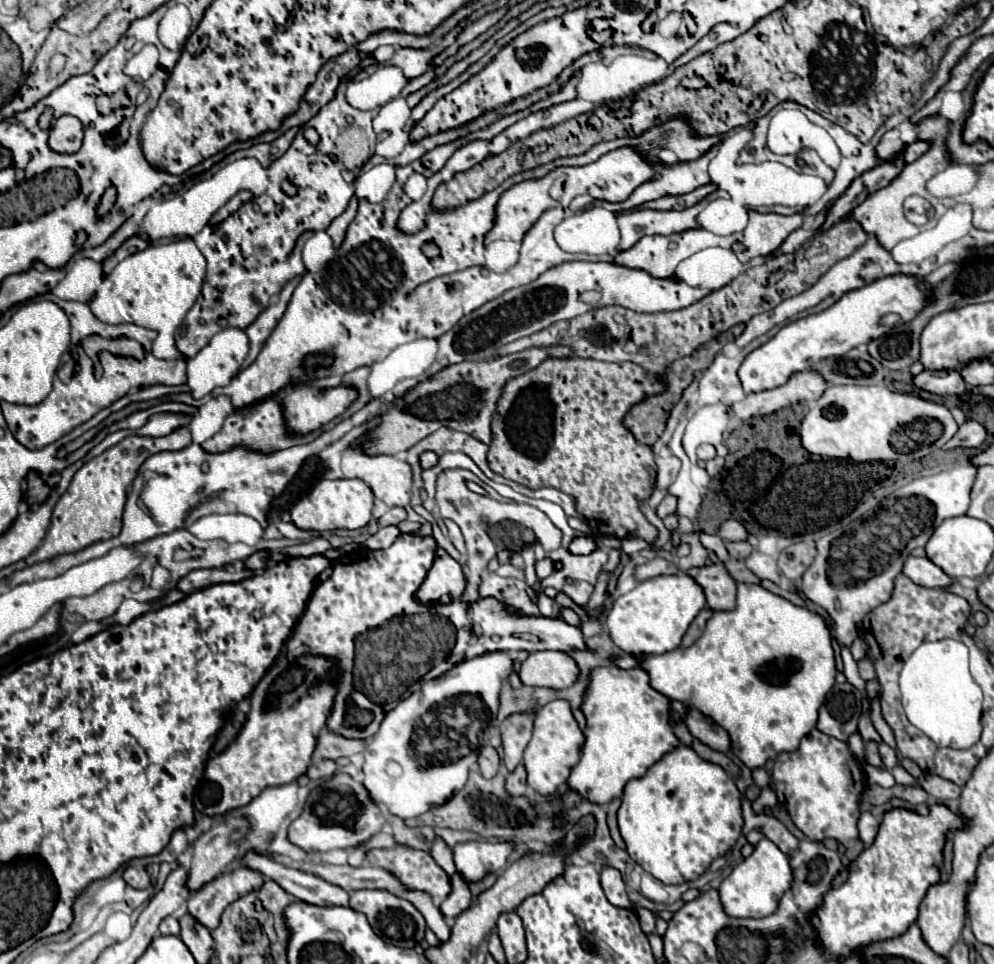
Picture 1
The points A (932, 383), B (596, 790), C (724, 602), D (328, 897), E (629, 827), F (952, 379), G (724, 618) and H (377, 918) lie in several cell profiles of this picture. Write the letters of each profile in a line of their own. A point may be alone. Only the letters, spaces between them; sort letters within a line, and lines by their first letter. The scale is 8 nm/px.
A F
B
C
D
E
G
H

